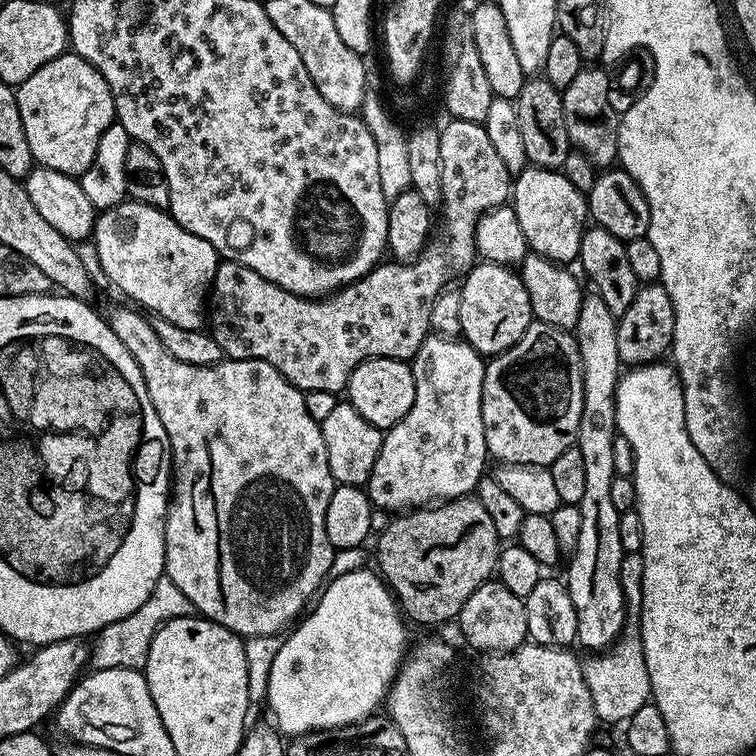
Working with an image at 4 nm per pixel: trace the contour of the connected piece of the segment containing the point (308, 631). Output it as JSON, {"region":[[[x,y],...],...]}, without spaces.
{"region":[[[371,567],[350,570],[329,579],[310,611],[281,639],[278,654],[274,654],[268,675],[266,705],[272,711],[270,720],[275,731],[281,737],[295,738],[305,736],[308,732],[345,728],[348,724],[360,724],[363,720],[375,717],[379,713],[376,711],[379,708],[381,711],[387,701],[388,690],[410,648],[404,624],[406,620],[396,597]]]}

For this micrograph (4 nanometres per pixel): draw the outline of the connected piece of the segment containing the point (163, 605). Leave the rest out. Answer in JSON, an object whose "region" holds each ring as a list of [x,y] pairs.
{"region":[[[160,576],[154,590],[150,590],[150,598],[146,598],[146,602],[142,602],[142,606],[138,606],[138,610],[134,610],[134,614],[126,614],[126,618],[122,618],[118,622],[110,622],[110,626],[106,626],[102,631],[96,633],[94,637],[96,645],[93,643],[90,648],[91,667],[102,670],[143,669],[154,634],[158,634],[158,630],[162,626],[166,626],[166,622],[170,622],[174,618],[191,616],[193,612],[192,603],[186,598],[186,594],[182,594],[182,590],[178,590],[178,586],[174,586],[174,582],[170,582],[168,576]]]}

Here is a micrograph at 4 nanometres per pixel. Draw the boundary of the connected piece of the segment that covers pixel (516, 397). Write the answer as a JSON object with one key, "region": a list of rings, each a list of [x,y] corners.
{"region":[[[533,319],[532,325],[502,354],[491,357],[484,365],[484,381],[482,382],[482,422],[484,423],[484,433],[486,434],[486,446],[488,455],[493,461],[504,466],[527,466],[529,468],[548,468],[562,450],[573,447],[578,434],[578,426],[582,418],[582,406],[584,405],[584,383],[582,382],[582,366],[580,365],[580,351],[576,349],[576,338],[571,331],[563,328],[555,328],[546,322]]]}

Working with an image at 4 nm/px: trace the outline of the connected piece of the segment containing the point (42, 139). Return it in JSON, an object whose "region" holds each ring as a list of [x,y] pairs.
{"region":[[[68,50],[64,55],[54,58],[50,62],[46,62],[46,66],[42,66],[42,70],[34,70],[34,74],[30,74],[30,78],[26,78],[26,82],[22,82],[16,89],[16,105],[18,106],[18,114],[22,118],[22,130],[26,130],[26,143],[30,145],[30,154],[33,161],[39,167],[49,168],[50,170],[58,170],[67,176],[79,177],[90,166],[90,162],[94,162],[94,154],[98,152],[98,142],[102,138],[102,134],[116,120],[116,107],[114,106],[114,98],[110,86],[106,82],[106,78],[102,78],[102,74],[90,62],[86,62],[82,57],[76,55],[75,52]]]}

